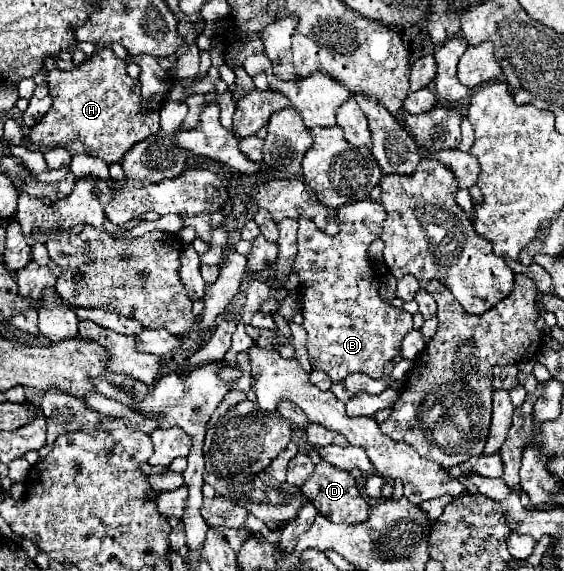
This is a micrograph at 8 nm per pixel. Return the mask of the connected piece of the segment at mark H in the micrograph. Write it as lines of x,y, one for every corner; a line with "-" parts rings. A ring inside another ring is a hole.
102,49
100,53
92,55
90,61
82,63
80,67
72,71
60,71
54,69
48,73
48,89
52,97
52,109
46,113
46,117
36,123
32,129
28,129
28,139
38,145
46,147
60,147
68,141
82,141
92,155
104,159
108,165
122,161
122,155
138,141
154,135
160,129
160,117
158,111
150,111
150,117
142,117
142,99
140,99
140,81
132,79
126,73
126,61
116,59
110,49

